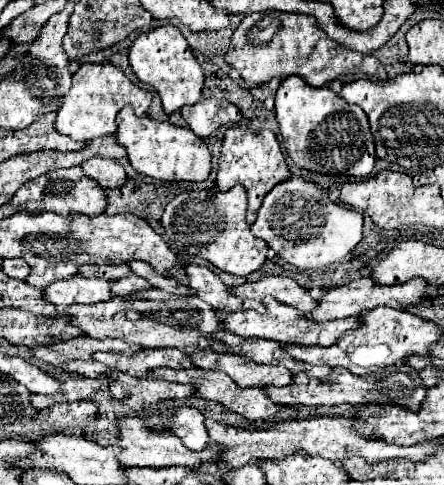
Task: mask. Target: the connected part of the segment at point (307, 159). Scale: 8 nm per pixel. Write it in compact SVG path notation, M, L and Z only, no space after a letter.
M301 77L281 81L275 95L275 115L283 145L297 167L321 175L367 177L375 165L375 145L365 111L345 103L329 87L311 87Z

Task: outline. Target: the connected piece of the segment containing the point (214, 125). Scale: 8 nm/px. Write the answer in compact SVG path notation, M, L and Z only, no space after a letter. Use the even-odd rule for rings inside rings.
M201 99L195 105L181 107L183 119L197 137L209 137L221 125L235 125L241 121L241 111L223 99Z

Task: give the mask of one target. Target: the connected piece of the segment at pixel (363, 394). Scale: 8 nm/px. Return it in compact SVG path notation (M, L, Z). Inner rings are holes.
M405 363L393 365L389 369L381 369L379 373L371 373L365 377L353 375L351 371L343 369L343 367L335 367L333 373L329 375L327 381L319 381L319 379L311 379L305 373L297 373L293 383L287 387L265 387L267 395L271 397L273 403L277 405L341 405L341 403L351 403L351 405L371 405L371 403L379 403L379 405L403 405L407 409L419 407L425 399L425 391L427 387L423 385L419 371L411 369Z

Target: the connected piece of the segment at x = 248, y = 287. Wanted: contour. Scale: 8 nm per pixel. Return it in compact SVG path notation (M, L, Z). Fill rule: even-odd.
M273 275L273 277L263 277L255 283L245 283L241 287L231 289L233 295L237 297L247 297L247 299L263 299L263 297L275 297L281 303L287 305L295 305L299 311L309 313L311 309L315 309L315 305L319 305L307 289L303 289L301 285L297 285L291 277L283 277L283 275Z

